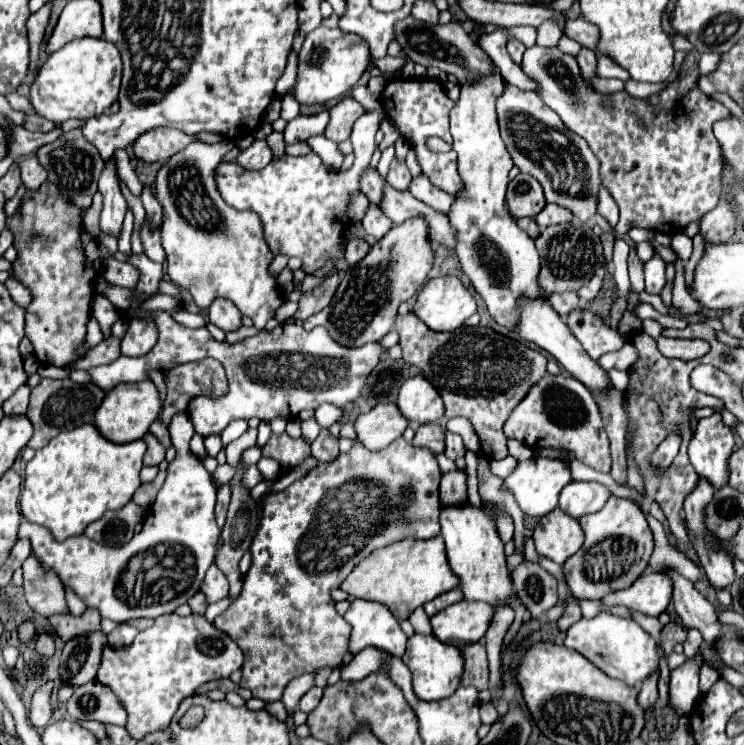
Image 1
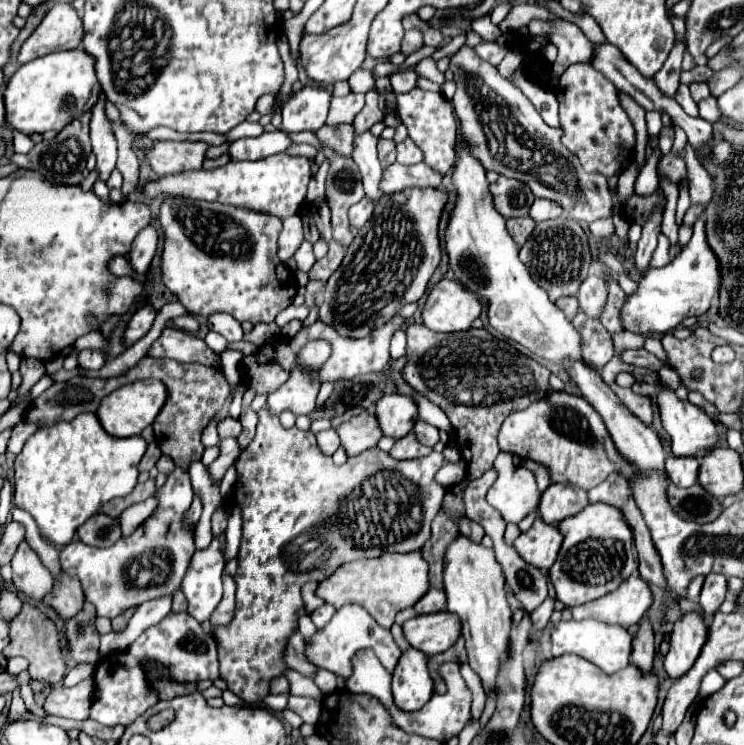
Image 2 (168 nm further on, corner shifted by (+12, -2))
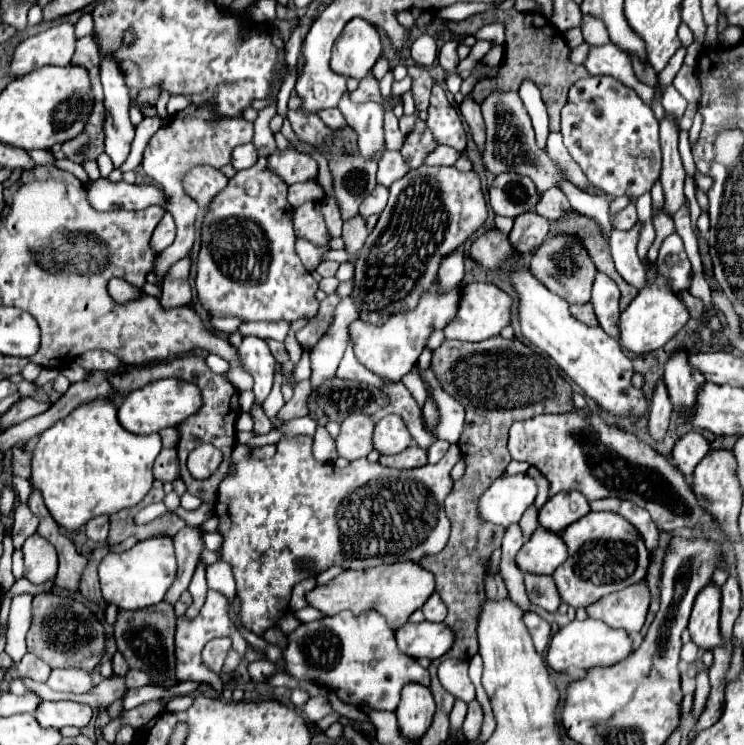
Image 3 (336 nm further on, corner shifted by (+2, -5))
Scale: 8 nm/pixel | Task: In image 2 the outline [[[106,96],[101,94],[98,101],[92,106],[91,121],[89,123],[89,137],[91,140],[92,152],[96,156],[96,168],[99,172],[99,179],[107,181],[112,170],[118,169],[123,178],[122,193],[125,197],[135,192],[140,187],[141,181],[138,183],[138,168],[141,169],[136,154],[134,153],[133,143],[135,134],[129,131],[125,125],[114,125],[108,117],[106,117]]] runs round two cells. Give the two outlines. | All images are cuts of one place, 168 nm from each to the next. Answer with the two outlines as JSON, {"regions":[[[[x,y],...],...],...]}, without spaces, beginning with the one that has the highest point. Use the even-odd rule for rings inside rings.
{"regions":[[[[101,94],[92,106],[89,123],[89,137],[92,152],[96,156],[96,168],[99,179],[107,181],[117,165],[117,140],[114,134],[115,125],[106,117],[106,96]]],[[[116,125],[114,134],[117,140],[117,165],[115,169],[118,169],[122,175],[122,193],[128,197],[141,185],[141,181],[138,183],[138,168],[141,169],[141,166],[132,149],[135,134],[133,131],[129,131],[125,125]]]]}

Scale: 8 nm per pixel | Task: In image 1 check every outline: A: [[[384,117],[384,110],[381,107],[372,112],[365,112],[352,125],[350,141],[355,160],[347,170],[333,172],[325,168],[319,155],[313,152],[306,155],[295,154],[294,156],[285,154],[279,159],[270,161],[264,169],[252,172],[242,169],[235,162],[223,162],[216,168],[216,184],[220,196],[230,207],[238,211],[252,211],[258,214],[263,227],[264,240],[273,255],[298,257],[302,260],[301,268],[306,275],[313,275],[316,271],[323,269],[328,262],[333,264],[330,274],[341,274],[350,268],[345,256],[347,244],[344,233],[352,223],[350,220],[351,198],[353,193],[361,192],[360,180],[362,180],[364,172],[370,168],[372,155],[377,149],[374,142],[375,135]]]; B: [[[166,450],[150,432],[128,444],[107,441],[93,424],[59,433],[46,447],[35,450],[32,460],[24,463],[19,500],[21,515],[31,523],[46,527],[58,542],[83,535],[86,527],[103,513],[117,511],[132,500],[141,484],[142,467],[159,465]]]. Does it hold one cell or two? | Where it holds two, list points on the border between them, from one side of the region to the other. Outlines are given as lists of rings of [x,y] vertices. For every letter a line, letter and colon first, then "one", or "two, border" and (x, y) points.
A: one
B: two, border (143, 439), (146, 445), (142, 456), (143, 465)

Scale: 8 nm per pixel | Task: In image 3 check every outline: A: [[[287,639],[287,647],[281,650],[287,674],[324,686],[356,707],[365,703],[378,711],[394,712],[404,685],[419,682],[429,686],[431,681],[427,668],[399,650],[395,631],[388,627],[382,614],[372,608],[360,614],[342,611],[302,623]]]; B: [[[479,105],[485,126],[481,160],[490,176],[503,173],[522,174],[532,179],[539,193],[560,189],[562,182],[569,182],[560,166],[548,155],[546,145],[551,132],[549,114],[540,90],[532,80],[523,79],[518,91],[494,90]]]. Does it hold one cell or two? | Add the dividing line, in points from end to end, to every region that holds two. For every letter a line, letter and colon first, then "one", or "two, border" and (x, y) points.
A: one
B: two, border (518, 91), (518, 97), (530, 118), (536, 141), (545, 147)

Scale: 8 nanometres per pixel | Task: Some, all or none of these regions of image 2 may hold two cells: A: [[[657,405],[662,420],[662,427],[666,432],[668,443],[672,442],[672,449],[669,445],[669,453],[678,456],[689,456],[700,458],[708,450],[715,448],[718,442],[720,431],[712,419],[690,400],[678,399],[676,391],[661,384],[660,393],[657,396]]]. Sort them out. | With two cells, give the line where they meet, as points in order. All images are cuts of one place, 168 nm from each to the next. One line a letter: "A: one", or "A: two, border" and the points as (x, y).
A: one

